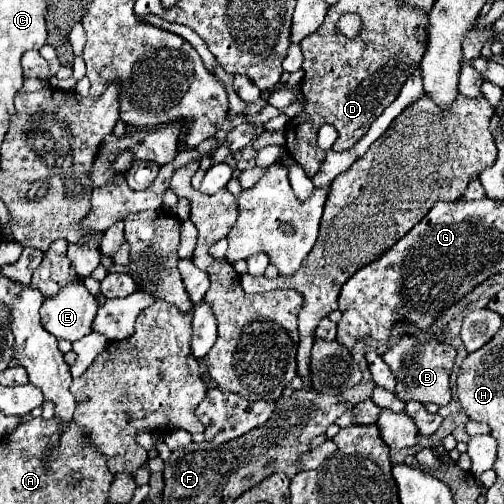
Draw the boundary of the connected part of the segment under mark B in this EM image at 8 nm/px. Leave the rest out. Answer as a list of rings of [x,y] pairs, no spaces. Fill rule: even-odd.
[[[399,335],[397,343],[383,353],[383,361],[389,365],[397,379],[395,395],[403,401],[419,401],[419,403],[437,403],[447,405],[451,401],[449,375],[455,363],[457,349],[453,345],[445,345],[435,337],[419,339],[411,335]]]

